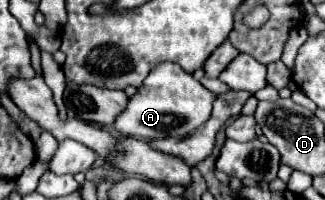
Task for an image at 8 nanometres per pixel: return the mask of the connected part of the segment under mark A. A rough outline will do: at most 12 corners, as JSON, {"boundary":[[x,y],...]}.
{"boundary":[[179,64],[151,68],[113,128],[183,138],[215,94]]}

